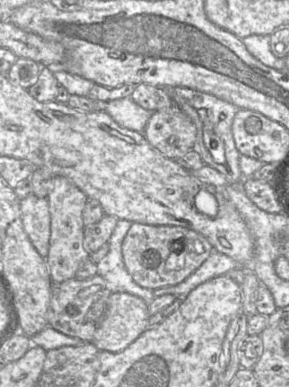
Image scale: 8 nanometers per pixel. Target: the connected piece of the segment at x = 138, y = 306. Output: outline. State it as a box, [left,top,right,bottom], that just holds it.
[91,292,149,352]

